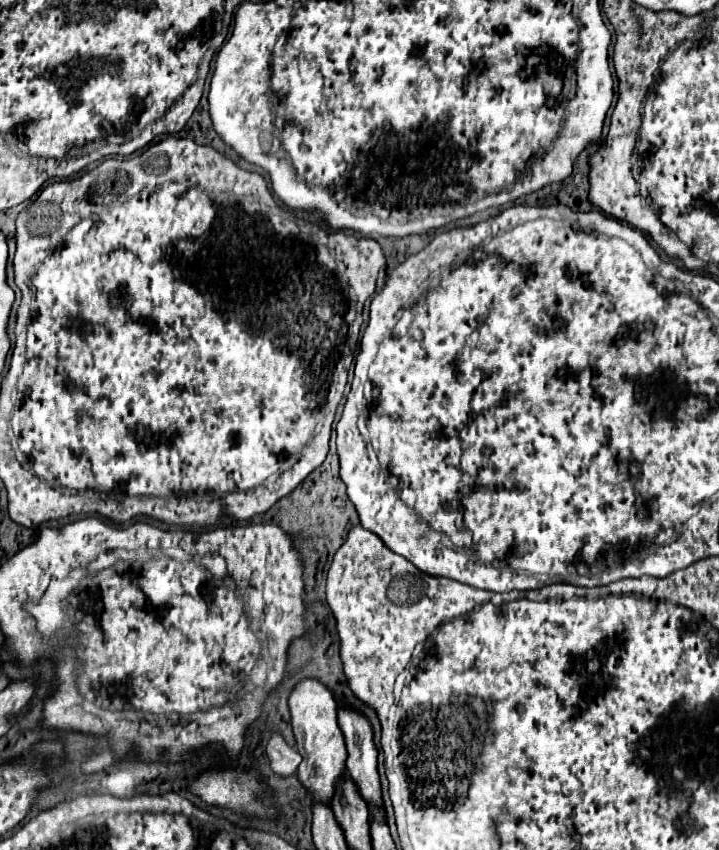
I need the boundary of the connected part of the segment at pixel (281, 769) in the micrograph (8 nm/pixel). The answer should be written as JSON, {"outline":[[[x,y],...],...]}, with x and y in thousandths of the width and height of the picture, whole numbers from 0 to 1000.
{"outline":[[[385,859],[377,861],[377,871],[371,875],[371,889],[377,894],[377,906],[380,911],[391,913],[391,915],[399,915],[405,911],[410,911],[416,896],[419,896],[419,887],[405,880]]]}

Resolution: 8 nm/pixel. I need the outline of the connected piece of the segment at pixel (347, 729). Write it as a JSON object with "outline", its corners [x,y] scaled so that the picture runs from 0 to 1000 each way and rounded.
{"outline":[[[471,831],[471,854],[477,859],[480,866],[480,875],[483,875],[483,913],[491,915],[491,920],[497,922],[497,929],[502,932],[502,939],[508,941],[508,946],[530,946],[533,951],[533,941],[530,941],[530,922],[527,922],[527,911],[524,911],[524,880],[519,875],[519,861],[513,854],[513,847],[494,838],[491,833],[483,831]]]}

